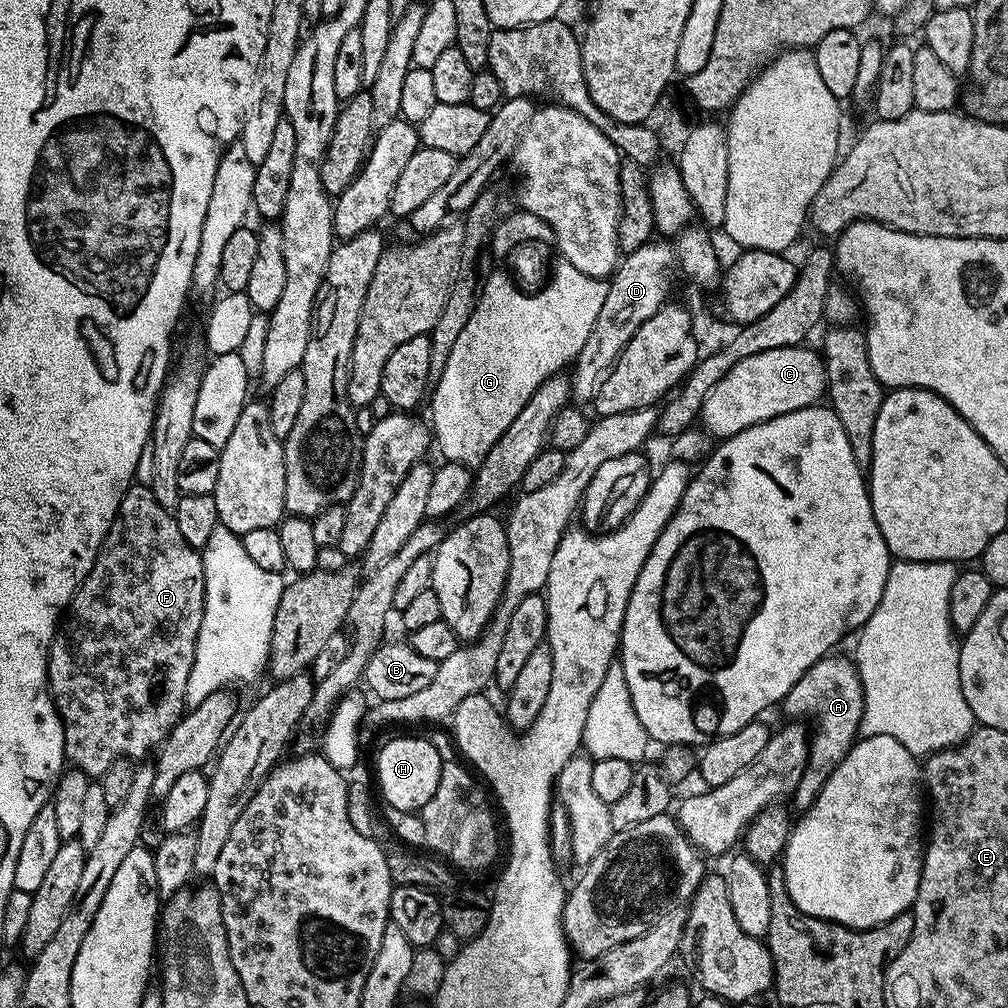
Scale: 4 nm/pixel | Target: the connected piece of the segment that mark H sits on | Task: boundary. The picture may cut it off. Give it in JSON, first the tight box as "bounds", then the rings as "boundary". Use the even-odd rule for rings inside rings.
{"bounds":[376,736,443,813],"boundary":[[[396,736],[380,748],[376,756],[378,792],[384,795],[383,803],[400,811],[419,813],[434,797],[442,773],[443,759],[438,750],[423,736]]]}

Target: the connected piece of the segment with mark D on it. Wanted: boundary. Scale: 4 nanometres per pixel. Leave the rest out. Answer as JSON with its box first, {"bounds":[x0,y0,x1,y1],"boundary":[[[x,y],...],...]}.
{"bounds":[570,238,676,406],"boundary":[[[656,238],[638,246],[638,250],[627,253],[616,265],[616,271],[608,280],[606,302],[602,302],[602,311],[594,321],[594,330],[590,330],[586,346],[582,346],[570,368],[572,400],[577,405],[588,406],[595,401],[604,377],[616,365],[626,342],[634,338],[638,326],[642,326],[646,318],[650,318],[658,309],[669,303],[668,294],[672,290],[672,268],[674,272],[675,264],[676,254],[673,245]]]}

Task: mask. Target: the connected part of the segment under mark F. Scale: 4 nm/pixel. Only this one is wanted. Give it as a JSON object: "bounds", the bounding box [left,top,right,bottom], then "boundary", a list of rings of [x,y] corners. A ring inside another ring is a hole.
{"bounds":[48,482,204,778],"boundary":[[[139,482],[129,487],[127,494],[118,506],[118,514],[106,534],[96,556],[90,574],[76,588],[72,600],[66,609],[62,623],[56,629],[56,636],[48,647],[48,690],[52,694],[52,703],[56,705],[56,713],[60,715],[64,731],[64,759],[71,767],[77,768],[89,778],[98,778],[115,760],[125,758],[140,762],[148,751],[159,749],[168,731],[179,722],[186,711],[184,695],[186,694],[186,678],[190,678],[190,666],[194,666],[198,630],[202,626],[204,613],[204,557],[197,549],[192,548],[186,538],[178,531],[178,522],[169,509],[160,505],[154,498],[151,487]]]}

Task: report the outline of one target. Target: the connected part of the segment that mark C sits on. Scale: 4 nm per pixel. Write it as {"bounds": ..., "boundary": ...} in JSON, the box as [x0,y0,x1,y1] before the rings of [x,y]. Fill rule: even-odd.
{"bounds":[698,347,828,438],"boundary":[[[808,347],[775,348],[742,358],[742,362],[733,366],[722,382],[706,394],[706,402],[698,417],[704,432],[712,438],[727,438],[752,424],[819,405],[828,387],[828,379],[823,355]]]}

